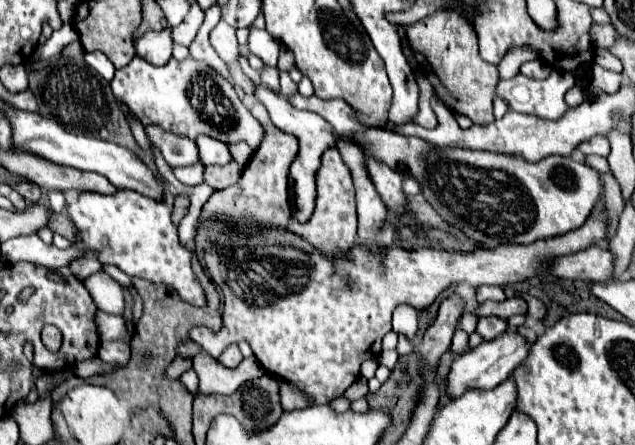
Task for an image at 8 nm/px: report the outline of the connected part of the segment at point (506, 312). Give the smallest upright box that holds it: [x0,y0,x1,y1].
[473,298,527,320]

